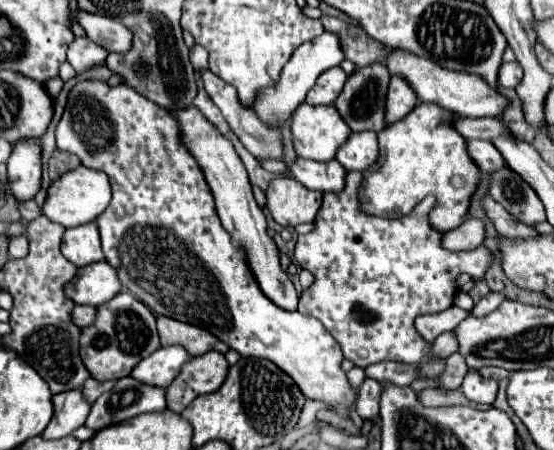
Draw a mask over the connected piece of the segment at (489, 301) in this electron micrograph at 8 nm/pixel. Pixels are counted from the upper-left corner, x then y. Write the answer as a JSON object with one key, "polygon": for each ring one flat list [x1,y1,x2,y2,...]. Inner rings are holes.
{"polygon":[[491,292,491,294,487,294,485,298,481,298,481,302,475,304,475,308,471,310,471,314,473,314,473,316,485,316,485,314,493,312,493,310,503,302,503,300,505,300,505,298,503,298,501,294]]}

